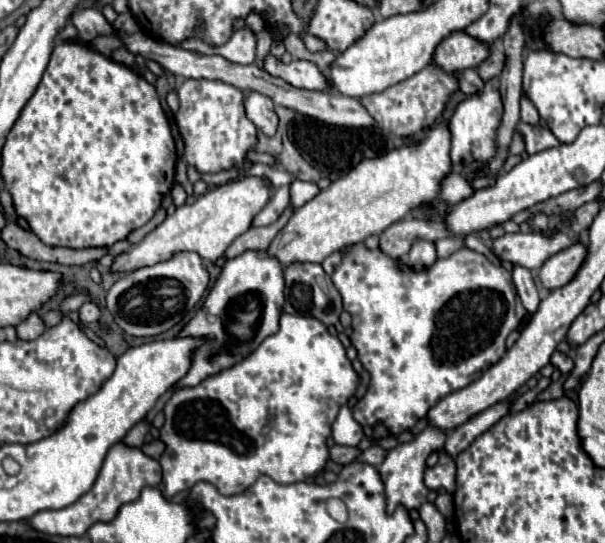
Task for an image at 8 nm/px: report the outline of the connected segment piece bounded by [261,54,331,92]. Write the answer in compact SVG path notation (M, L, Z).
M267 54L261 68L269 72L271 76L279 76L287 82L291 82L295 88L305 88L305 90L331 90L331 82L321 74L321 70L305 60L293 60L291 64L283 64L279 58L273 54Z

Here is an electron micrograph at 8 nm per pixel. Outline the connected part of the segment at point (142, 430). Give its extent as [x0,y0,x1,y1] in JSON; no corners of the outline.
[123,420,151,446]

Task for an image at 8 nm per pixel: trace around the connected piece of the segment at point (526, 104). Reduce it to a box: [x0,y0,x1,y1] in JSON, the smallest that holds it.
[521,96,539,124]

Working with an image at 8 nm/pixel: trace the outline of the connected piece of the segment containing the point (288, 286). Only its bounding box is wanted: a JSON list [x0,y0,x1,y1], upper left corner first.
[283,262,343,328]

